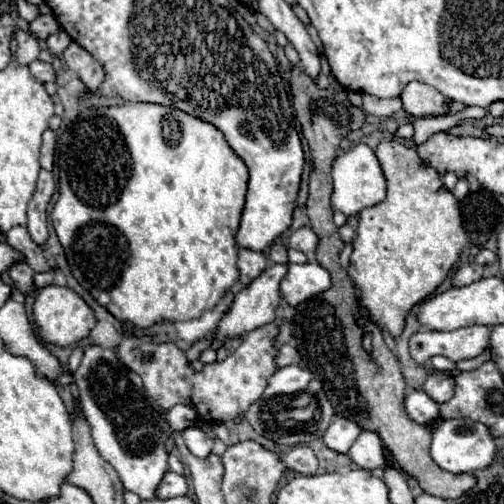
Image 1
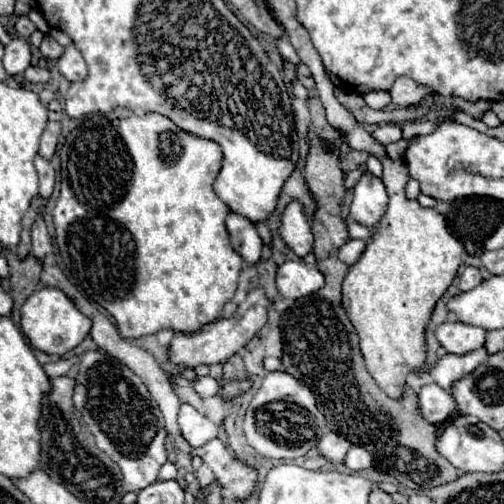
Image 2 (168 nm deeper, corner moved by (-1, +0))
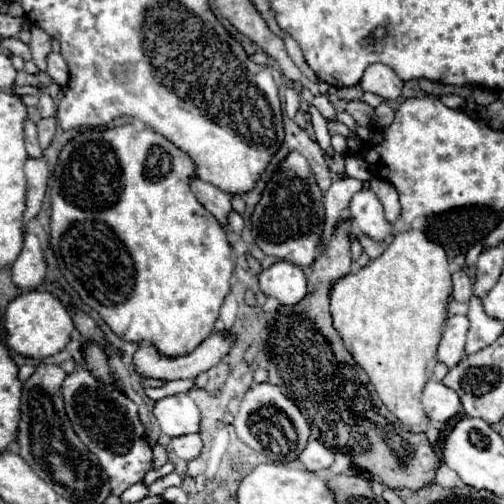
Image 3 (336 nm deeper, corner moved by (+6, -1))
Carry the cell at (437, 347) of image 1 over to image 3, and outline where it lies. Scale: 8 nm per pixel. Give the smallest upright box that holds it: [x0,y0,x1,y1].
[438,314,468,368]

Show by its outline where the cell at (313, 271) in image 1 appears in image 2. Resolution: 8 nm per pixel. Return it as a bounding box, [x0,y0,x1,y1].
[275,261,325,299]

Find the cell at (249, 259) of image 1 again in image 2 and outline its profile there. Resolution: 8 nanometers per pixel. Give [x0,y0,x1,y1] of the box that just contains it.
[225,211,261,263]

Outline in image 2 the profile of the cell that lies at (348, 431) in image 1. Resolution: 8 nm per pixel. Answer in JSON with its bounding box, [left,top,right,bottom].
[317,431,351,465]

